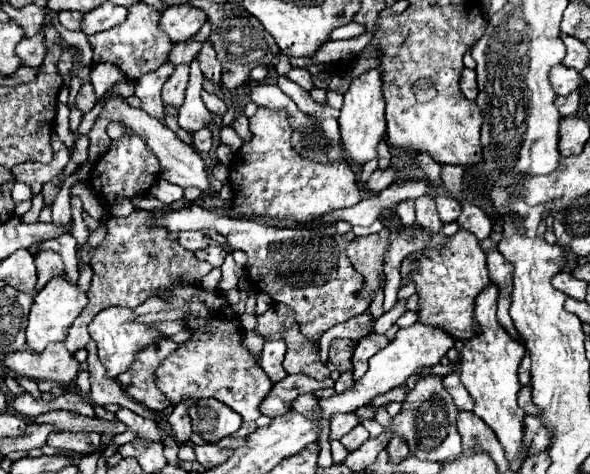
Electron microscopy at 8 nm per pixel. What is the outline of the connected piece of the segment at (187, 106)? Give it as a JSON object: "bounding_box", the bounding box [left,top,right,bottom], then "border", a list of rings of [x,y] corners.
{"bounding_box":[179,60,213,132],"border":[[[193,60],[191,62],[191,80],[187,86],[185,102],[179,108],[179,126],[185,128],[187,132],[207,128],[213,122],[213,114],[205,108],[205,104],[201,100],[203,80],[205,80],[205,76],[203,76],[197,60]]]}

